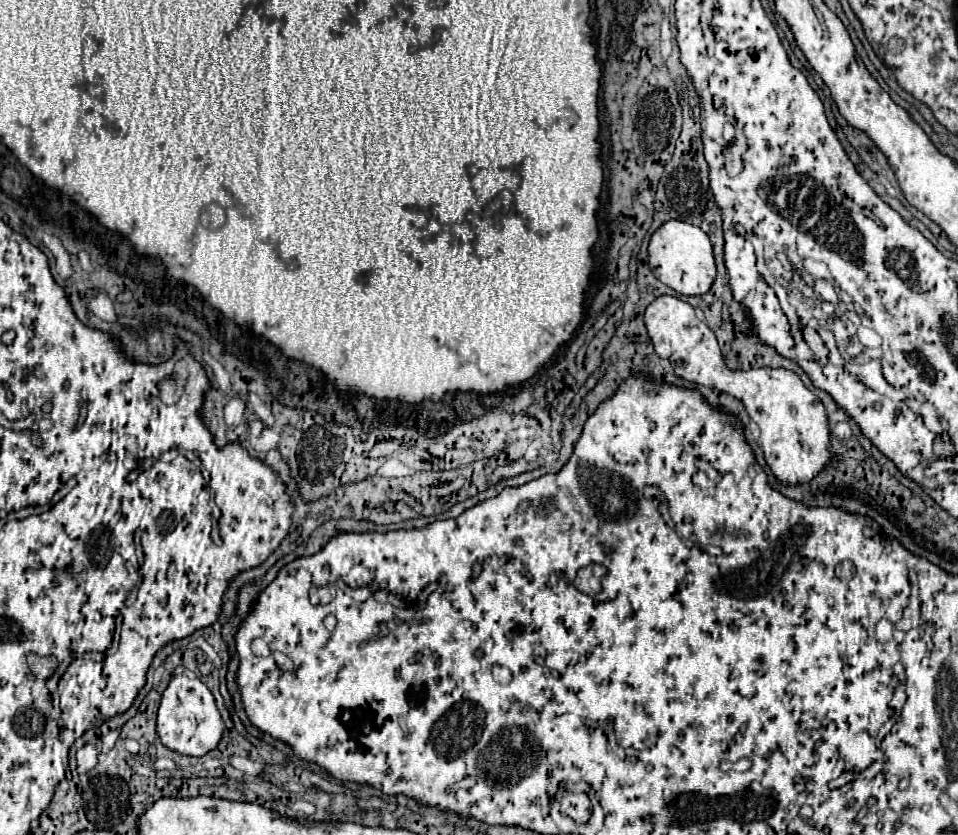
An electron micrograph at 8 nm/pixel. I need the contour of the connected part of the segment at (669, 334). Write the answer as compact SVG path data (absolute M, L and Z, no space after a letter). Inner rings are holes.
M663 295L651 302L645 312L645 326L657 356L667 358L677 376L696 385L719 388L743 402L747 414L761 430L757 444L765 454L765 462L781 484L807 484L837 460L829 444L825 406L793 370L729 370L723 362L715 334L697 318L690 304L675 296Z

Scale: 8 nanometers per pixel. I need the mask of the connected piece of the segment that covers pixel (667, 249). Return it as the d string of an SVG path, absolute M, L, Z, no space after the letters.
M671 220L663 224L649 242L649 268L651 272L667 286L671 286L675 292L681 294L707 294L713 280L715 280L715 260L713 260L713 248L709 242L709 236L693 226L679 220Z

